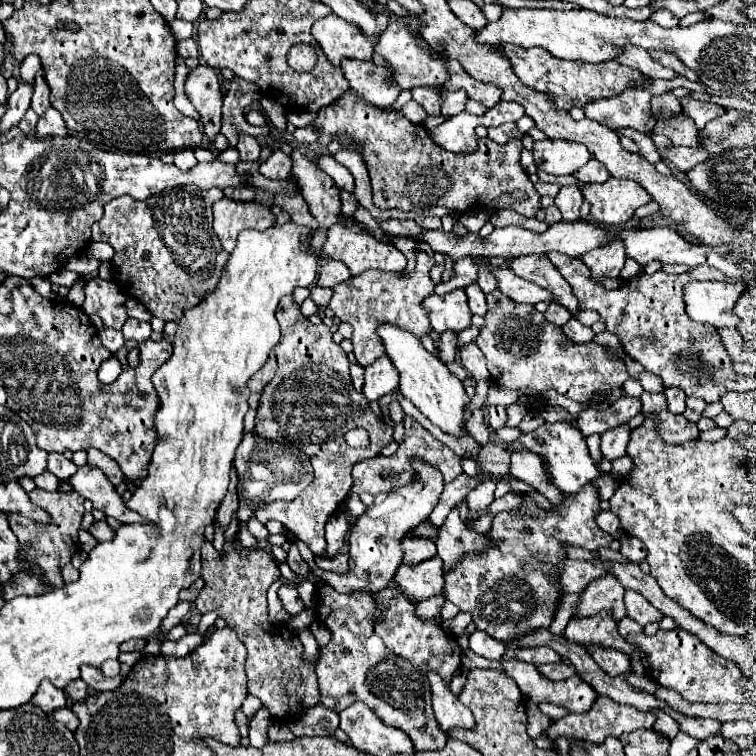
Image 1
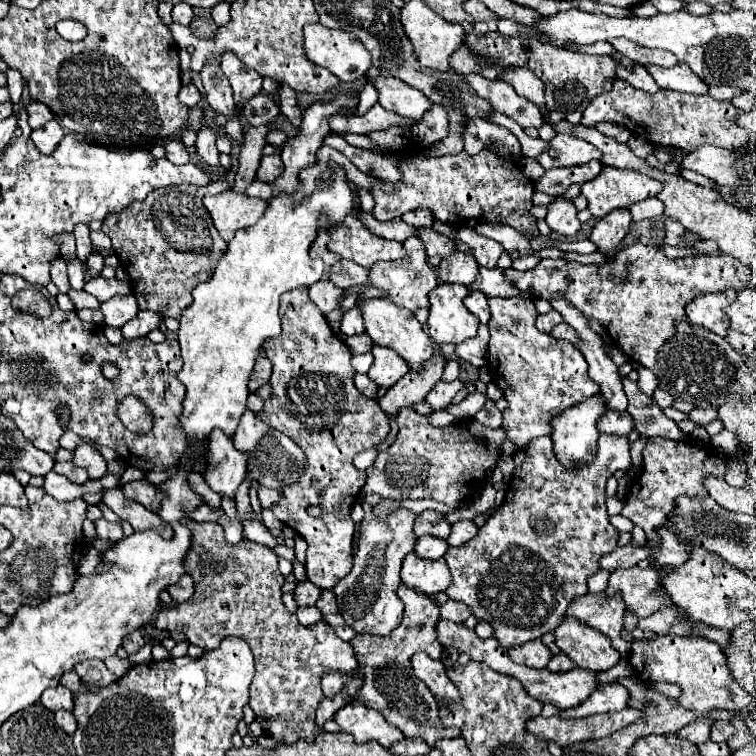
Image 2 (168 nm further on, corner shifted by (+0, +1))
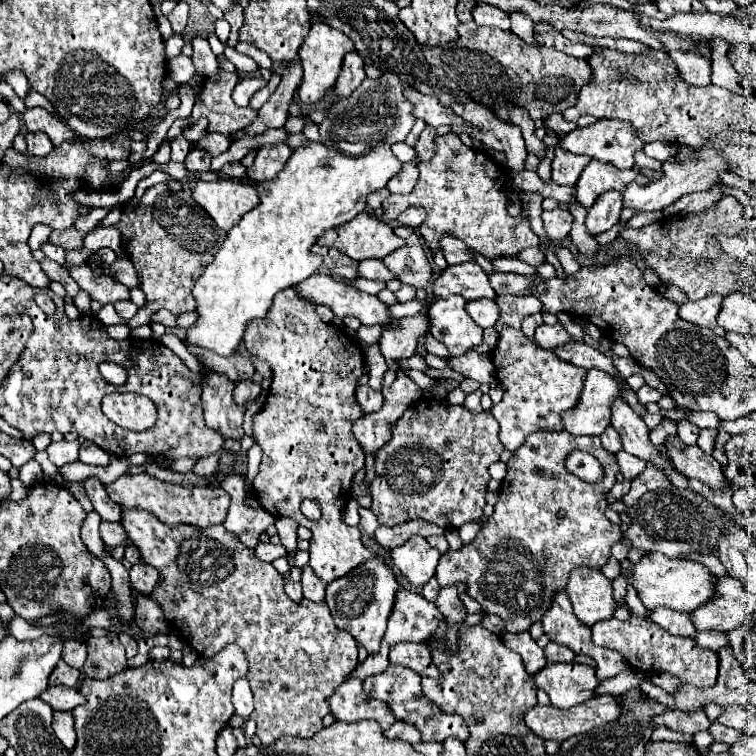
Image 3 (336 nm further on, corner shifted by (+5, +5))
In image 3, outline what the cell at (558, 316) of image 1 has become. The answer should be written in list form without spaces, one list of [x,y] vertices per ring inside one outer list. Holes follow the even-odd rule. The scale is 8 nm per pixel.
[[[533,314],[533,316],[527,316],[527,318],[523,320],[523,332],[525,332],[525,334],[527,334],[527,338],[531,338],[533,342],[535,342],[533,332],[535,332],[535,328],[537,328],[539,324],[543,324],[541,314]]]

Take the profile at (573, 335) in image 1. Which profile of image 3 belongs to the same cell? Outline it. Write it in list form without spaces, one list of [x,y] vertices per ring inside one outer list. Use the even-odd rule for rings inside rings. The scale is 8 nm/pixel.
[[[541,324],[541,326],[537,326],[535,338],[541,344],[541,348],[545,348],[545,350],[553,350],[553,346],[563,346],[565,342],[571,340],[567,330],[561,324],[553,324],[553,326]]]

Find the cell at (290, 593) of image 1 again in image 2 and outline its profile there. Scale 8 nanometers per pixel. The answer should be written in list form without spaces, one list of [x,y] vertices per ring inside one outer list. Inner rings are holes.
[[[298,582],[294,588],[294,598],[298,606],[314,606],[320,596],[320,588],[312,582]]]

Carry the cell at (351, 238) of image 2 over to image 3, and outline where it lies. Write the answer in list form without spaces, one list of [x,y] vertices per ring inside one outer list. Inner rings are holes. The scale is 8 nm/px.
[[[361,212],[357,218],[353,218],[353,222],[327,230],[317,244],[337,248],[349,258],[361,262],[367,258],[383,258],[389,252],[405,246],[405,240],[395,236],[387,222]]]

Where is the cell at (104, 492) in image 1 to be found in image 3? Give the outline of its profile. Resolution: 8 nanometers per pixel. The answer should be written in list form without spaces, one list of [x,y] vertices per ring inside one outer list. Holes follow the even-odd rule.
[[[123,510],[123,528],[129,540],[137,546],[141,558],[159,570],[161,582],[153,590],[153,598],[161,602],[165,618],[179,630],[183,640],[203,658],[215,656],[227,644],[237,644],[247,660],[247,680],[255,696],[255,710],[251,720],[257,722],[257,736],[265,746],[273,744],[281,736],[315,736],[323,730],[323,716],[329,712],[327,696],[355,670],[357,666],[357,642],[351,634],[339,630],[333,624],[325,602],[301,602],[295,604],[283,590],[283,576],[273,564],[255,558],[251,548],[245,548],[241,540],[225,530],[225,526],[177,526],[169,528],[153,514],[141,510]]]

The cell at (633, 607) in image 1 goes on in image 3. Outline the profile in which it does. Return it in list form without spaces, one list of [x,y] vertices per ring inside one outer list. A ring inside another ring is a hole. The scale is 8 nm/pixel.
[[[657,608],[657,610],[651,610],[649,620],[659,624],[663,630],[667,630],[673,636],[695,638],[695,634],[697,634],[697,630],[689,618],[689,612],[677,612],[671,608]]]

